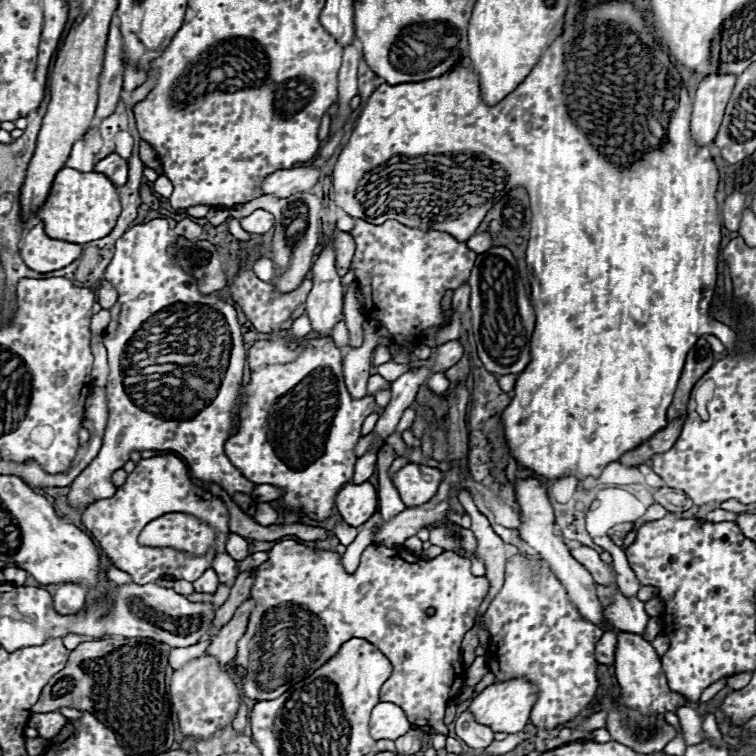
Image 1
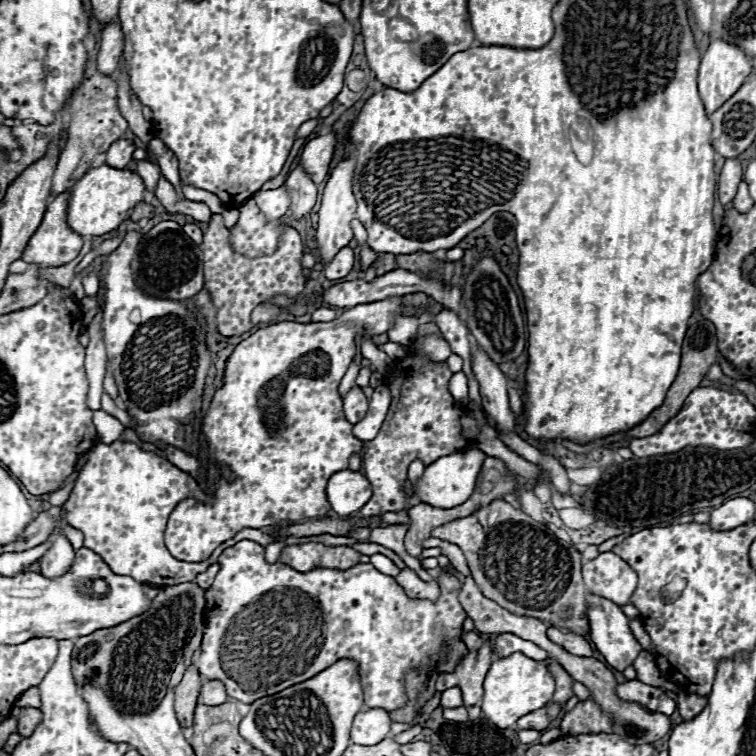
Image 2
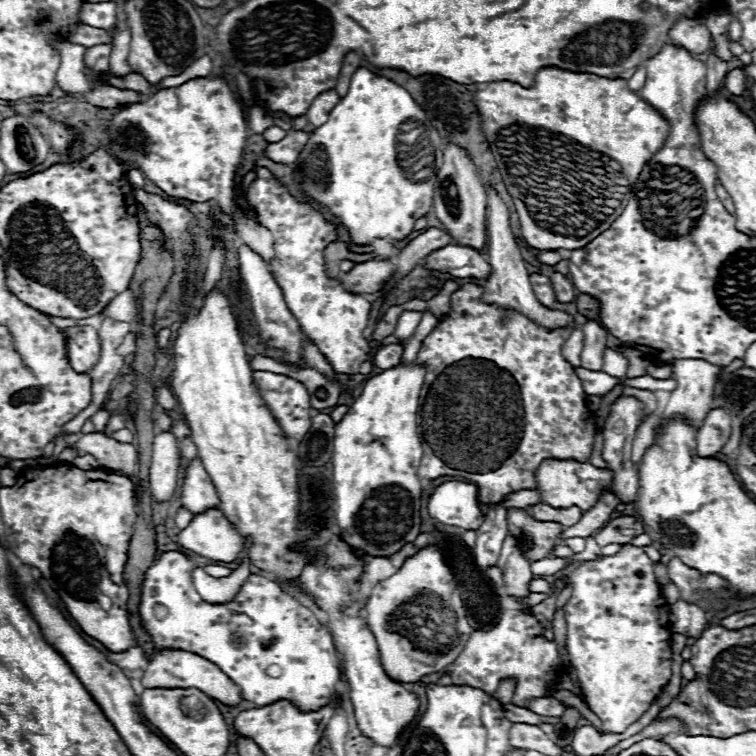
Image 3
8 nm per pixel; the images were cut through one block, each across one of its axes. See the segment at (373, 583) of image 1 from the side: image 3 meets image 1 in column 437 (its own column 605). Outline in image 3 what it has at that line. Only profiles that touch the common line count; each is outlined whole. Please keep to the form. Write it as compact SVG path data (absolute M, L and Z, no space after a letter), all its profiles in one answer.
M626 546L616 556L600 556L584 562L570 574L568 580L574 584L572 598L564 606L568 622L568 662L580 680L584 702L602 720L604 732L620 734L650 708L652 700L658 698L672 676L668 602L656 584L650 558L636 546Z

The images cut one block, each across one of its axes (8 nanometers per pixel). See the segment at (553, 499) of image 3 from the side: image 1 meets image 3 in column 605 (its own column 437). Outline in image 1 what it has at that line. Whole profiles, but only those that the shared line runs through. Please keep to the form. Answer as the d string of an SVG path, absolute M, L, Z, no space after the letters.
M406 464L396 472L394 484L406 508L416 508L436 496L442 478L444 474L438 468L430 468L424 464Z

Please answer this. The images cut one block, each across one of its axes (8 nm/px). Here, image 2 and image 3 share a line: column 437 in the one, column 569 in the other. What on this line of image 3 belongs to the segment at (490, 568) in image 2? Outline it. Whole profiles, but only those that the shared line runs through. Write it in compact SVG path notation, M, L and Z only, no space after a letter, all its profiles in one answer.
M606 492L606 494L598 500L598 504L596 504L592 510L584 512L582 518L580 518L574 526L564 528L562 538L576 538L576 536L586 538L586 536L596 534L596 532L612 518L612 514L614 514L614 510L616 510L618 504L622 504L622 502L618 502L618 498L616 498L614 494Z

